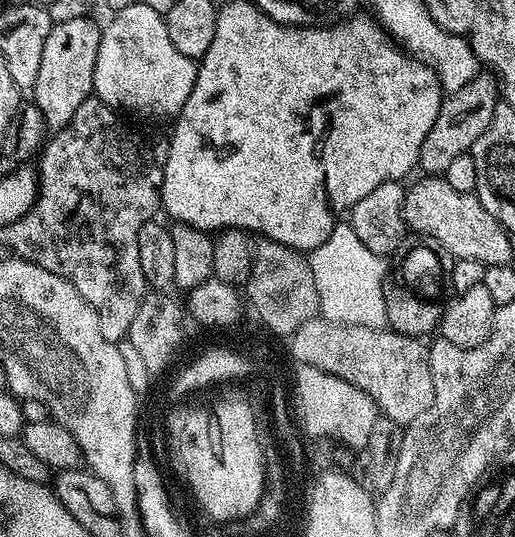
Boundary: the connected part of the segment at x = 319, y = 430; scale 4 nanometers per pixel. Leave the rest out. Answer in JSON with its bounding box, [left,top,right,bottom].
[290,365,378,450]

